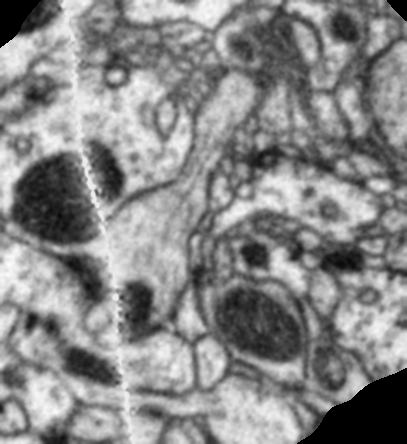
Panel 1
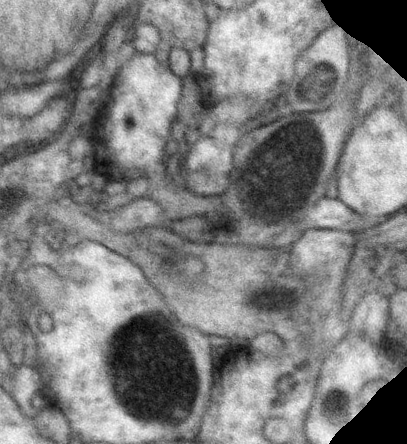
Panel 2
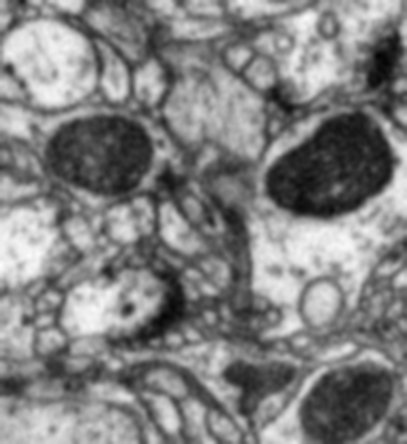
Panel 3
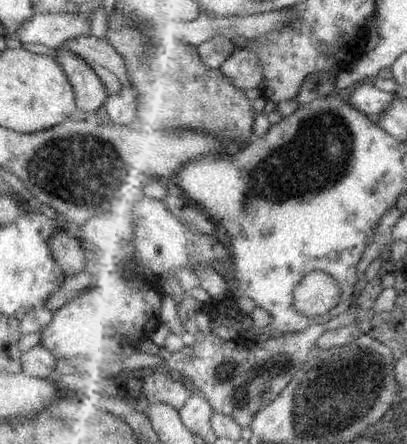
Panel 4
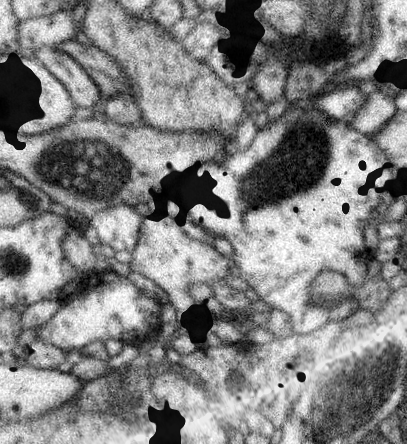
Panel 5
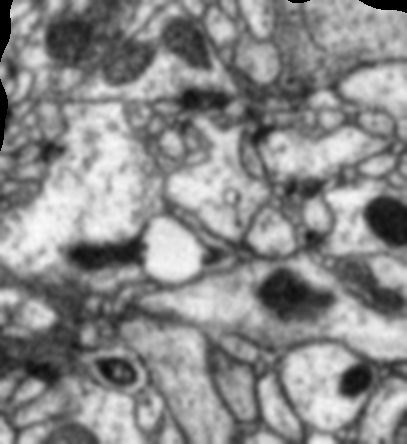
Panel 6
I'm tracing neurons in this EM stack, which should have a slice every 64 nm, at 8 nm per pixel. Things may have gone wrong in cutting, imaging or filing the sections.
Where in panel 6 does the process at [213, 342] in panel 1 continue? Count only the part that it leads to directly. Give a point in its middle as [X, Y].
[276, 414]

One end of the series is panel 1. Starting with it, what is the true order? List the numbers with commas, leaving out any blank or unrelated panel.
1, 2, 3, 4, 5, 6

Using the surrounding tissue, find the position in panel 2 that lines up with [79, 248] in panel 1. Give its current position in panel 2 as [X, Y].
[202, 364]

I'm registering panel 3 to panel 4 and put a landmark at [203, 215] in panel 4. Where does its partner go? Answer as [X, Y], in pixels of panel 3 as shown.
[218, 218]

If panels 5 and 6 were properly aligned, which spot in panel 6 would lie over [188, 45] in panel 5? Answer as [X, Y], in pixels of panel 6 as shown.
[163, 398]

